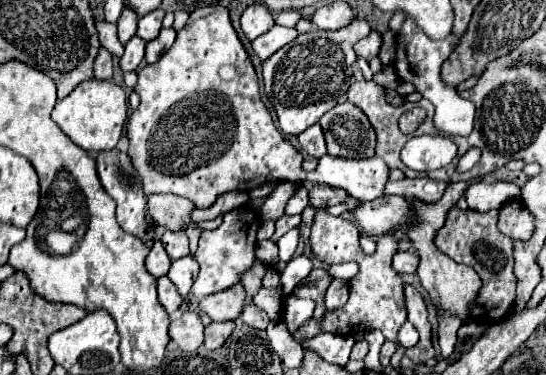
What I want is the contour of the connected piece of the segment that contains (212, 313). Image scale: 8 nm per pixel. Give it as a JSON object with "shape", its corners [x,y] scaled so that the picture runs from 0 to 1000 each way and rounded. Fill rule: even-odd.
{"shape":[[[430,760],[416,776],[379,787],[364,813],[390,856],[430,856],[449,819],[449,771],[445,760]]]}

